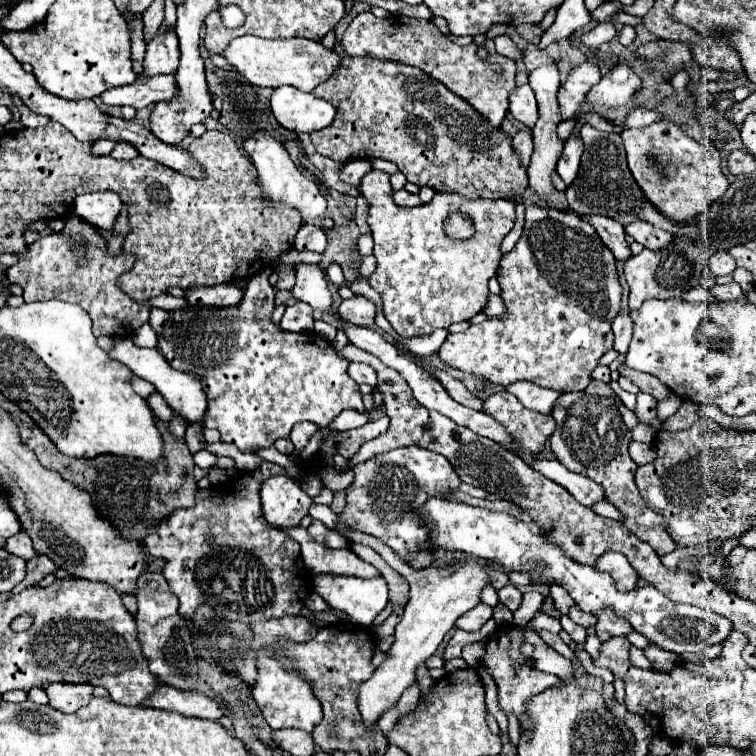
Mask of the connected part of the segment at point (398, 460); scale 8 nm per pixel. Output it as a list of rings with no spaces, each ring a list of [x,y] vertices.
[[[403,447],[403,449],[379,453],[379,455],[371,457],[369,461],[355,465],[353,471],[355,471],[355,479],[349,487],[347,507],[341,513],[341,519],[355,531],[363,531],[363,533],[371,533],[373,537],[379,537],[385,545],[389,545],[403,559],[409,559],[411,567],[423,569],[423,567],[431,565],[431,551],[419,551],[417,549],[419,543],[427,541],[429,533],[423,527],[423,523],[415,511],[425,503],[427,497],[433,497],[433,495],[435,497],[447,497],[447,491],[459,485],[459,477],[455,473],[455,469],[451,467],[451,463],[443,455],[437,455],[433,451],[427,451],[421,447]]]

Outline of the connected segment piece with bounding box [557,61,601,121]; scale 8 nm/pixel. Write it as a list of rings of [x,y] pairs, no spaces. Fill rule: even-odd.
[[[583,61],[569,71],[567,81],[561,85],[561,89],[557,93],[557,101],[561,105],[561,109],[559,109],[561,121],[581,115],[585,95],[595,83],[599,83],[599,79],[601,79],[599,67],[593,61]]]

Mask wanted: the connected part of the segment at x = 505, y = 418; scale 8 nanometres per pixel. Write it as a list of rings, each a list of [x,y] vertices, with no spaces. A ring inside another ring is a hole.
[[[497,391],[483,401],[483,411],[495,417],[515,441],[515,449],[523,453],[539,453],[545,447],[547,437],[555,431],[555,421],[551,415],[535,413],[523,407],[517,397],[507,391]]]

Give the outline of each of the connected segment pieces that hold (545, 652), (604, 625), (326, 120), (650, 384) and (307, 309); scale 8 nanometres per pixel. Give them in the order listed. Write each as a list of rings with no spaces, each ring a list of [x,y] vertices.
[[[523,627],[523,629],[525,629],[525,641],[535,645],[535,653],[533,653],[531,659],[533,659],[533,663],[535,663],[537,669],[553,673],[553,675],[557,675],[561,679],[575,679],[575,675],[573,675],[573,663],[569,659],[565,659],[563,655],[559,655],[555,649],[543,645],[543,639],[535,631],[531,631],[527,627]]]
[[[605,609],[605,611],[601,611],[599,615],[597,615],[597,625],[595,625],[595,629],[597,629],[597,637],[605,643],[605,641],[609,641],[611,637],[625,637],[625,635],[629,635],[629,631],[631,631],[631,623],[629,621],[623,621],[623,617],[617,617],[613,611],[609,611],[609,609]]]
[[[277,87],[271,95],[271,109],[279,125],[295,133],[313,133],[333,123],[337,111],[329,101],[317,99],[295,87]]]
[[[623,363],[617,371],[619,371],[619,375],[627,377],[629,381],[633,381],[641,391],[651,393],[655,399],[663,399],[663,397],[667,397],[671,393],[659,379],[655,379],[653,375],[647,375],[647,373],[639,373],[635,369],[629,369],[627,363]]]
[[[295,301],[289,305],[281,319],[281,329],[291,333],[305,333],[309,327],[313,327],[313,309],[311,305],[303,301]]]

